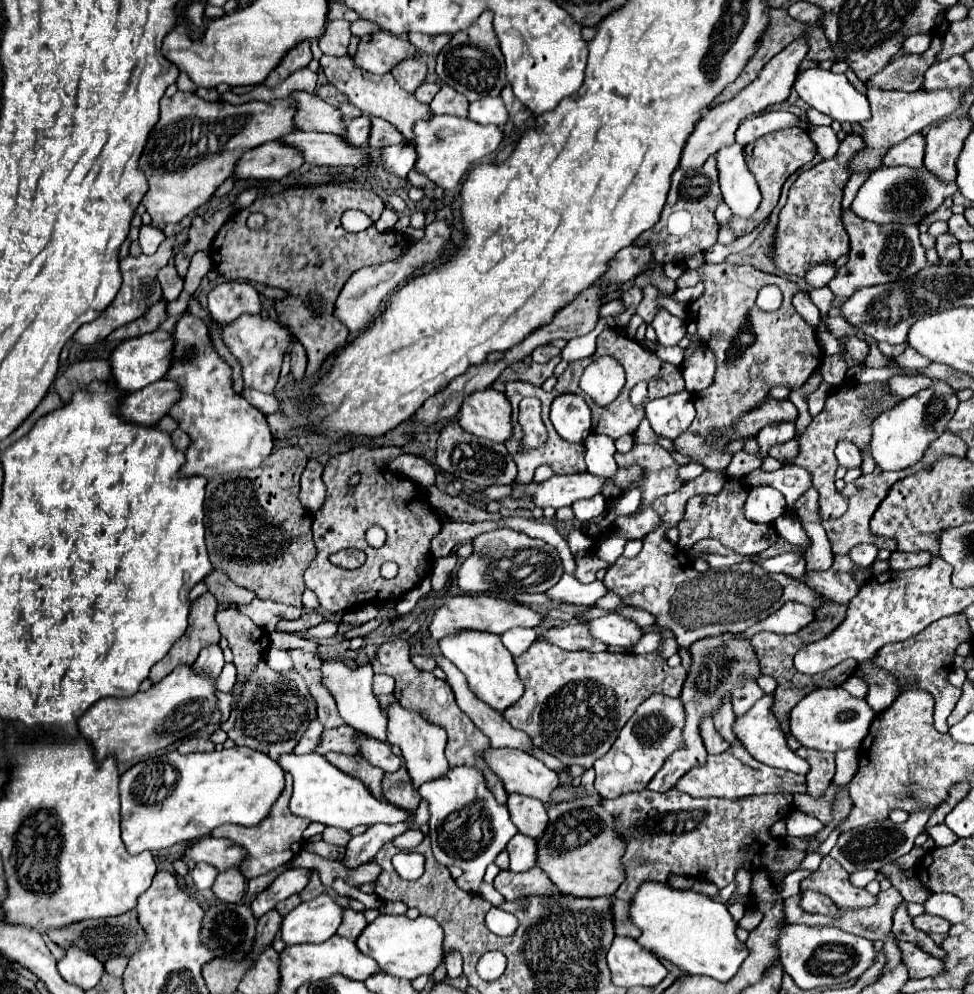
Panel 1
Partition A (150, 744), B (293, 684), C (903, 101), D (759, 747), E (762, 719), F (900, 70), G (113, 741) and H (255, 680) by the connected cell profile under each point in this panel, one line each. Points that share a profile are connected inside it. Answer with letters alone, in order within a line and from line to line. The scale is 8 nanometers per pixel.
A G
B H
C
D E
F

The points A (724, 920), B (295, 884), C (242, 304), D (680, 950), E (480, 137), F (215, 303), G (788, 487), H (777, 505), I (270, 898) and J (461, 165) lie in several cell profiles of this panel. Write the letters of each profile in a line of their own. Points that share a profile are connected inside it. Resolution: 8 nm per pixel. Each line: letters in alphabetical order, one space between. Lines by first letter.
A D
B I
C F
E J
G
H

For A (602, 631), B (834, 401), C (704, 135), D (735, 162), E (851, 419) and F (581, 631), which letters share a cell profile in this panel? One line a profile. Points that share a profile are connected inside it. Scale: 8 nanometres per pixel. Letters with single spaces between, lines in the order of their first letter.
A
B E
C
D
F

